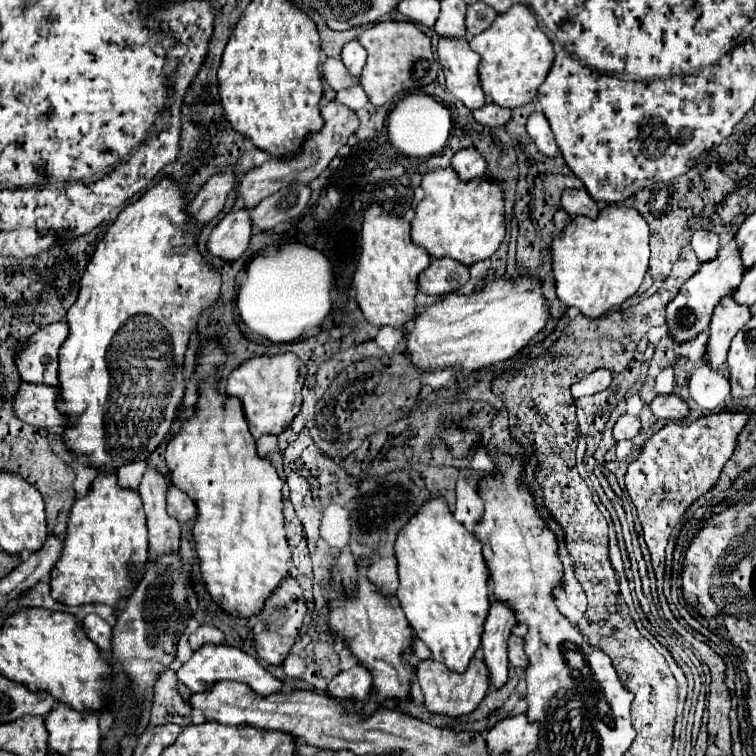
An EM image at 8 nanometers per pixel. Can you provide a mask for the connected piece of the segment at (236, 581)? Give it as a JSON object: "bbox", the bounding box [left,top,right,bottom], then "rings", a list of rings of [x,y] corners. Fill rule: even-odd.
{"bbox":[167,341,291,619],"rings":[[[217,341],[205,345],[203,353],[197,355],[195,375],[201,379],[201,397],[195,409],[195,417],[181,421],[175,435],[167,443],[167,465],[171,469],[169,479],[175,487],[185,491],[197,505],[197,519],[193,525],[195,549],[199,555],[201,577],[211,599],[227,613],[249,619],[263,609],[263,603],[275,587],[289,575],[291,549],[283,527],[283,501],[281,501],[281,479],[275,467],[261,459],[255,451],[255,439],[249,433],[241,401],[227,397],[217,391],[213,371],[225,363],[225,351]]]}

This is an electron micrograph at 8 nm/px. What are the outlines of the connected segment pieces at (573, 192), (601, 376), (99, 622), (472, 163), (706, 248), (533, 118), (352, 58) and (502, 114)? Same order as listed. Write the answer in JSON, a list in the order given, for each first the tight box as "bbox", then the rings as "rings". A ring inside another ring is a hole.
[{"bbox":[561,189,599,219],"rings":[[[565,189],[561,195],[561,205],[571,217],[585,215],[595,219],[595,215],[599,213],[597,203],[591,199],[591,195],[585,189]]]},{"bbox":[571,369,613,399],"rings":[[[597,369],[591,375],[587,375],[581,381],[577,381],[571,387],[571,393],[573,393],[575,399],[579,399],[583,395],[595,395],[595,393],[607,389],[611,385],[611,379],[613,379],[613,375],[607,369]]]},{"bbox":[83,613,111,653],"rings":[[[91,613],[83,619],[83,627],[87,631],[87,637],[105,653],[111,653],[111,625],[101,619],[99,615]]]},{"bbox":[453,147,487,179],"rings":[[[467,147],[455,153],[453,157],[453,169],[459,173],[461,179],[473,179],[475,175],[483,175],[487,169],[485,159],[481,157],[481,153],[475,147]]]},{"bbox":[691,229,719,263],"rings":[[[699,229],[691,237],[691,247],[697,253],[697,257],[699,257],[701,263],[711,261],[711,259],[715,259],[717,249],[719,249],[719,235],[713,233],[713,231]]]},{"bbox":[527,111,559,157],"rings":[[[535,111],[535,113],[529,115],[529,119],[527,119],[527,133],[531,135],[531,139],[535,141],[537,149],[543,155],[553,157],[559,151],[559,147],[555,143],[555,137],[553,137],[553,131],[549,127],[549,121],[547,121],[547,117],[541,111]]]},{"bbox":[341,39,367,77],"rings":[[[351,39],[349,43],[343,45],[341,59],[343,59],[345,67],[349,69],[349,73],[353,77],[359,77],[361,75],[361,69],[365,65],[365,57],[367,57],[367,51],[363,49],[363,45],[357,39]]]},{"bbox":[473,103,511,127],"rings":[[[489,103],[489,105],[483,105],[481,109],[473,111],[473,117],[475,117],[481,125],[501,127],[501,125],[505,125],[505,123],[511,119],[511,111],[505,109],[505,107],[499,107],[499,105],[495,105],[495,103]]]}]

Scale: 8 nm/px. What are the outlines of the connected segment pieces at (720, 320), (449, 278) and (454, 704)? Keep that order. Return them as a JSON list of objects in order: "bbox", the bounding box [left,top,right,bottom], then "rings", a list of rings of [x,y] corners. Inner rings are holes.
[{"bbox":[707,295,751,367],"rings":[[[729,295],[715,307],[713,319],[711,319],[711,335],[707,341],[707,355],[711,367],[721,367],[727,361],[727,351],[731,345],[731,339],[737,335],[737,331],[751,319],[751,311]]]},{"bbox":[419,257,469,295],"rings":[[[451,257],[433,259],[429,269],[419,275],[419,291],[425,295],[445,295],[469,281],[469,265]]]},{"bbox":[417,659,489,717],"rings":[[[473,659],[463,675],[449,671],[443,663],[423,661],[417,665],[417,679],[425,695],[427,711],[437,713],[437,715],[447,715],[447,717],[461,717],[475,711],[489,689],[489,673],[487,673],[485,663],[479,659]]]}]

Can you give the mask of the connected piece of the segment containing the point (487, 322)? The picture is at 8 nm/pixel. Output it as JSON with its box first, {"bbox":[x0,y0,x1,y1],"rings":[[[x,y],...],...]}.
{"bbox":[405,277,547,373],"rings":[[[531,277],[517,279],[495,279],[493,283],[473,291],[471,295],[447,295],[437,305],[425,307],[425,313],[415,317],[413,331],[405,333],[407,349],[411,361],[421,369],[439,369],[439,367],[461,367],[463,373],[477,371],[487,365],[495,365],[519,353],[547,323],[547,301],[541,293],[541,283]]]}

